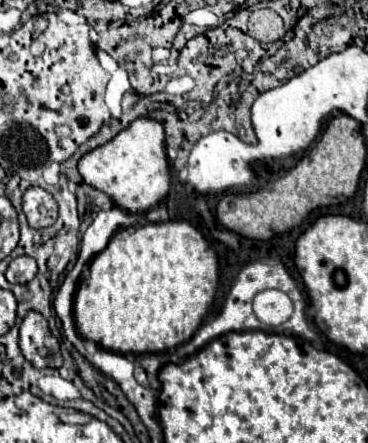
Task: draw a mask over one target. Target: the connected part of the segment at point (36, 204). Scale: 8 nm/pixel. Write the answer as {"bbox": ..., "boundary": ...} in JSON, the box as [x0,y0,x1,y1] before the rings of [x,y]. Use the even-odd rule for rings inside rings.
{"bbox":[22,187,58,229],"boundary":[[[30,187],[22,197],[22,209],[30,227],[44,229],[54,225],[58,219],[58,203],[54,197],[42,187]]]}

